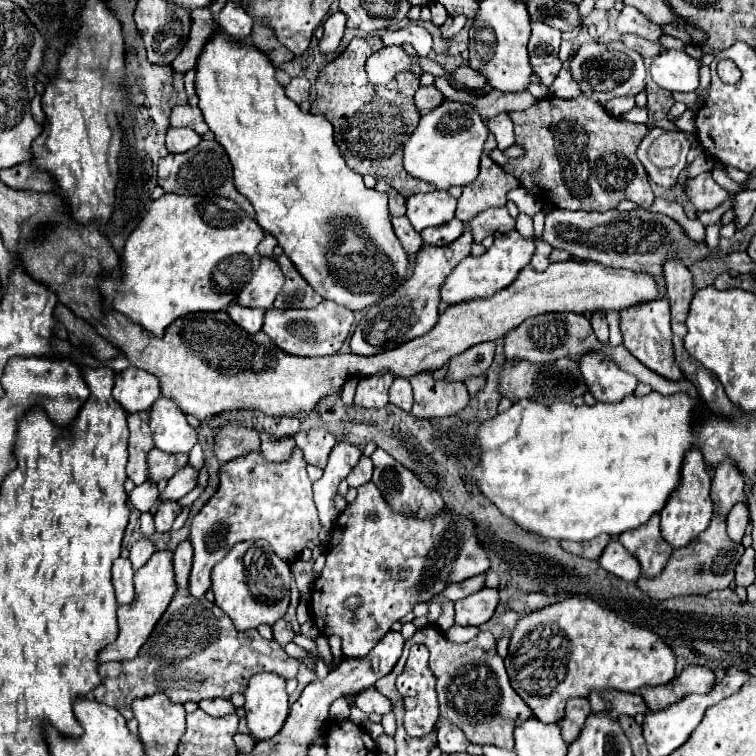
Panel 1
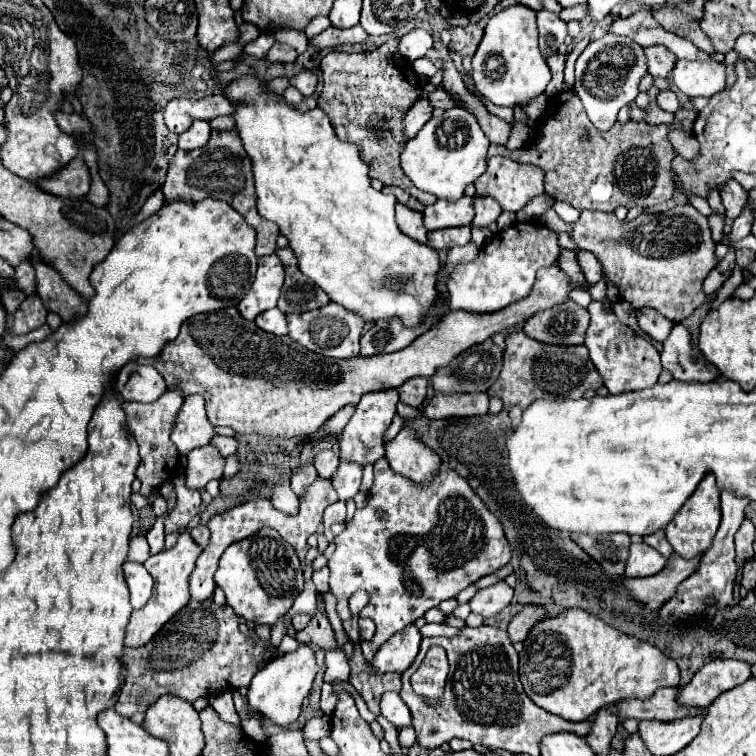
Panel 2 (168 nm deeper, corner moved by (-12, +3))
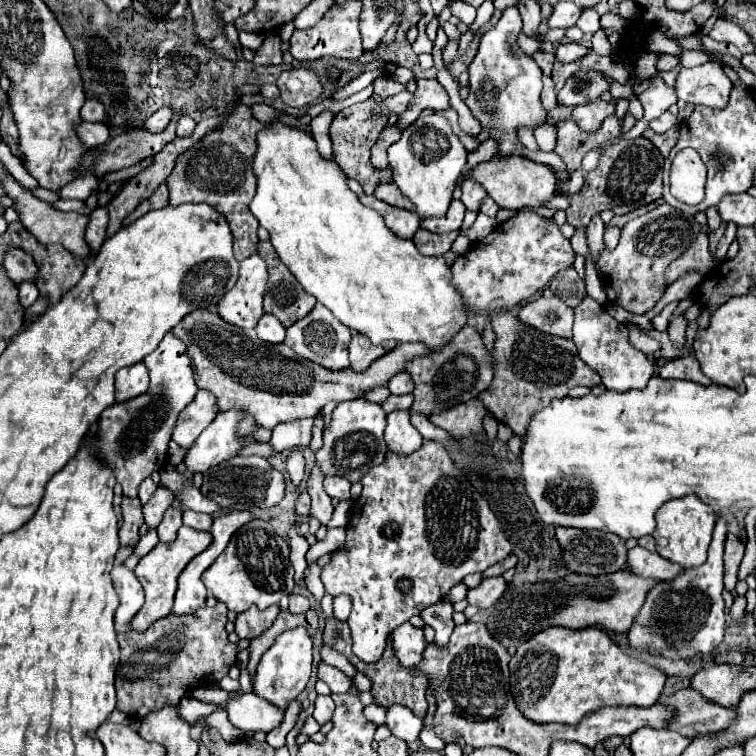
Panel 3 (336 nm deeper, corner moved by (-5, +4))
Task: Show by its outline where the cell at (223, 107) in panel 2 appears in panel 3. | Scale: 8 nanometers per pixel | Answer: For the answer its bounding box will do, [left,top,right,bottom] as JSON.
[143,106,173,132]

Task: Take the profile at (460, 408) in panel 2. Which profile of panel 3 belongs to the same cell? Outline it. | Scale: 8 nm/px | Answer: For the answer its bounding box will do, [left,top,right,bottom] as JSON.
[433,398,487,438]

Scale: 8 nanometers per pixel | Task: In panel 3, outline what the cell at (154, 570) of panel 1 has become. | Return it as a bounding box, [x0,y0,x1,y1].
[131,526,213,630]

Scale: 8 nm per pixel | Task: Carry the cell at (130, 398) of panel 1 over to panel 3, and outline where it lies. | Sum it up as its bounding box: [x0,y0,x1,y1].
[115,362,149,402]

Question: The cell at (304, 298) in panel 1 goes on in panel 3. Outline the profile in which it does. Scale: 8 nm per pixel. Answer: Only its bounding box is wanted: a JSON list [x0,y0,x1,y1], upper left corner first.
[257,242,317,328]

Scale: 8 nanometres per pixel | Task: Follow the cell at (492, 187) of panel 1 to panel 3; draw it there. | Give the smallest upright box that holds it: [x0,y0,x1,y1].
[463,156,557,210]

